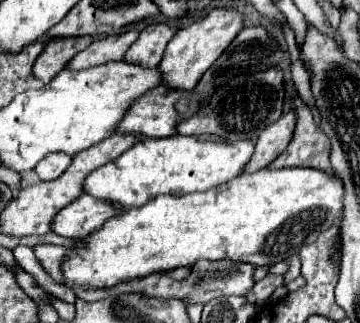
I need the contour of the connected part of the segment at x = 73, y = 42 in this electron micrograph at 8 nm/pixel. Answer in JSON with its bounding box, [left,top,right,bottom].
[35,36,93,84]

